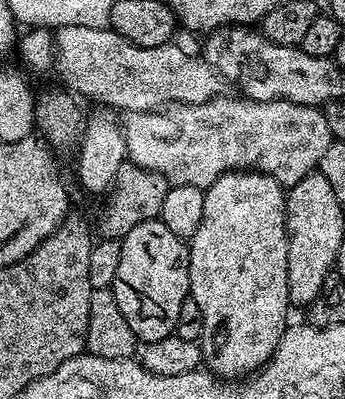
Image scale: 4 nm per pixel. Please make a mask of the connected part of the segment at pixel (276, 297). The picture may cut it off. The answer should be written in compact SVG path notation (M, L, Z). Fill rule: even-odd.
M236 171L221 175L205 191L205 212L201 215L201 227L189 239L189 287L190 296L201 307L201 319L203 320L203 336L201 348L206 368L214 373L216 377L224 379L246 379L252 373L259 372L263 364L277 351L277 343L281 335L287 330L289 318L287 309L287 198L284 186L278 185L275 180L264 173L254 171Z

